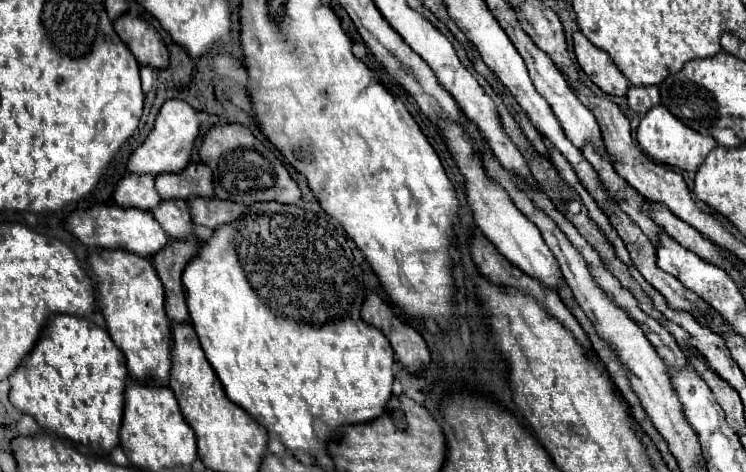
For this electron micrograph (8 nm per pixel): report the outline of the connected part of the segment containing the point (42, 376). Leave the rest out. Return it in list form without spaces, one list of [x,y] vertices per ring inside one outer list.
[[[54,314],[34,350],[8,380],[12,406],[32,416],[46,432],[92,448],[100,456],[120,446],[128,370],[124,354],[92,320]]]

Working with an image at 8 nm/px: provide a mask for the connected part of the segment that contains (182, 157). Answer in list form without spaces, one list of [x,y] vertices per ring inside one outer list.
[[[166,100],[164,106],[160,108],[154,130],[144,140],[144,144],[136,148],[136,152],[130,156],[128,170],[136,174],[152,174],[152,176],[186,170],[198,134],[200,134],[200,120],[196,116],[196,110],[184,100]]]

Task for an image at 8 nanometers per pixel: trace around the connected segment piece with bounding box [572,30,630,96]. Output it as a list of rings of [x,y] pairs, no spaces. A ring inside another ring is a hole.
[[[580,30],[574,32],[574,54],[580,64],[580,68],[586,72],[586,76],[606,94],[612,96],[624,96],[630,82],[628,78],[618,70],[614,60],[600,48],[596,48]]]

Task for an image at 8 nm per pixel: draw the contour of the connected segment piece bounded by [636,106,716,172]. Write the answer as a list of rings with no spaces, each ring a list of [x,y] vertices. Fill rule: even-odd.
[[[654,106],[646,112],[646,116],[642,116],[638,132],[636,132],[636,140],[638,140],[640,148],[644,150],[644,154],[654,158],[656,162],[676,166],[686,172],[696,172],[698,166],[702,164],[702,160],[708,156],[708,152],[716,146],[716,140],[712,136],[702,136],[702,134],[694,132],[692,128],[684,126],[664,106]]]

